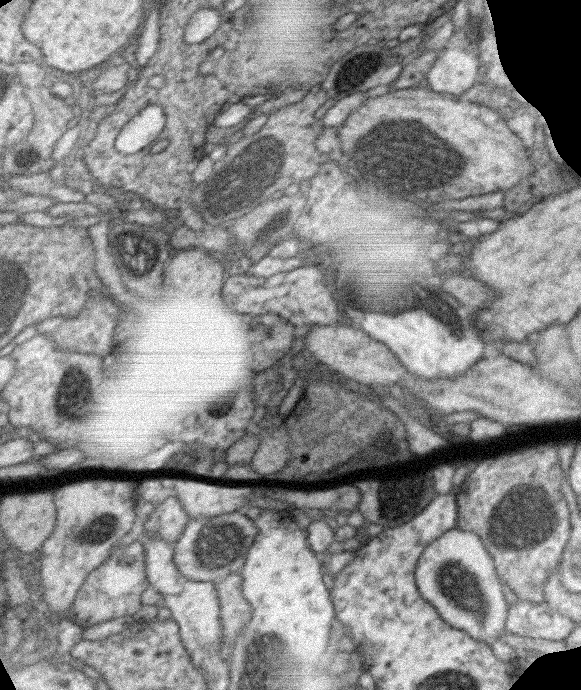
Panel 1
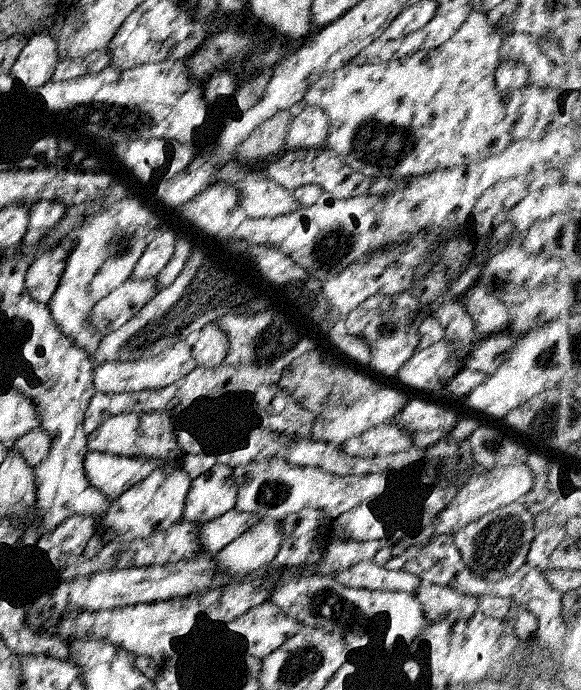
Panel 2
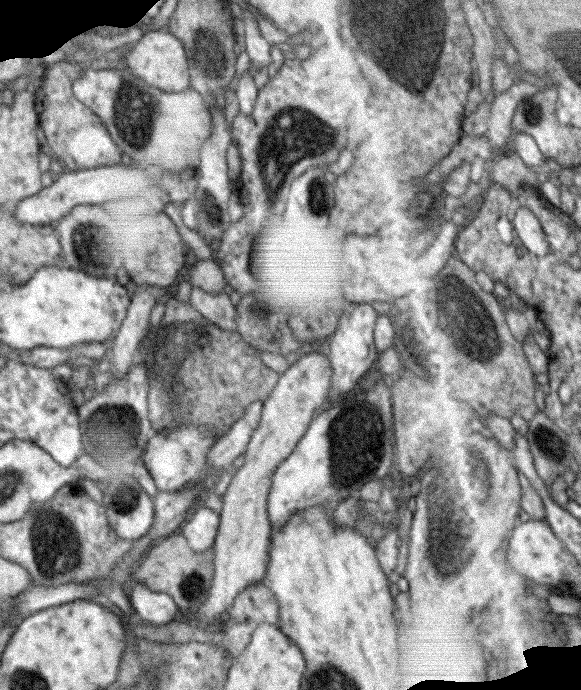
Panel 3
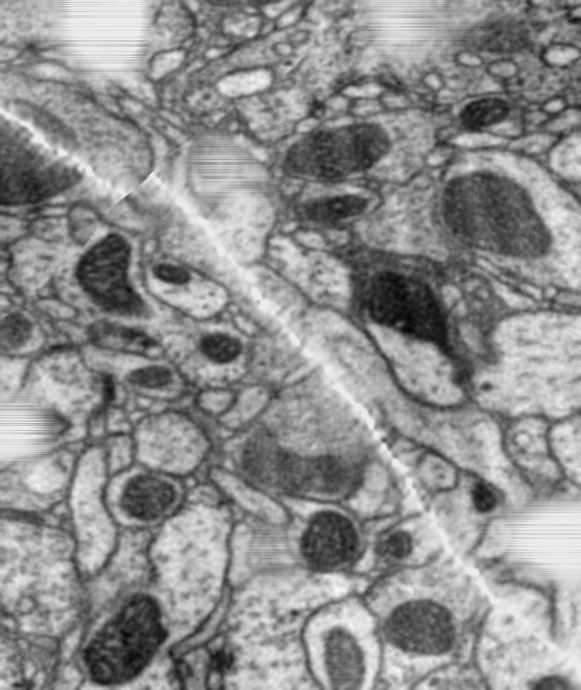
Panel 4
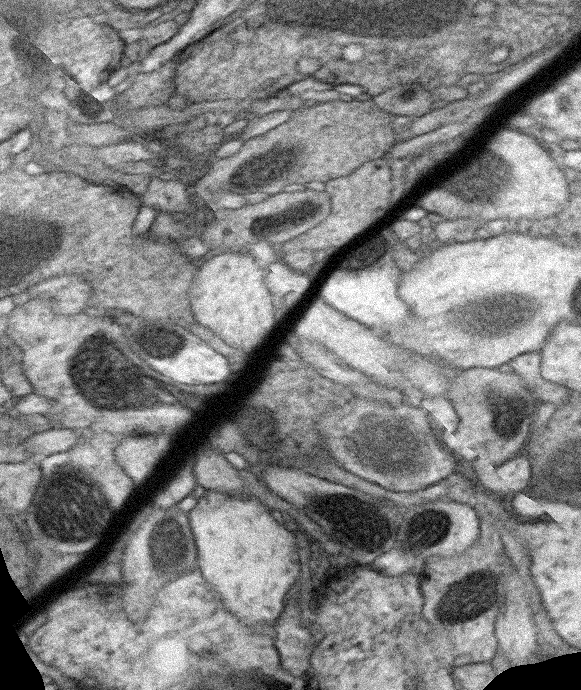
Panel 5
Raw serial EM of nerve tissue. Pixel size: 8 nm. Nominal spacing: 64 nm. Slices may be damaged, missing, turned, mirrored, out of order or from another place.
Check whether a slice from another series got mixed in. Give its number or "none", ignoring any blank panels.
2

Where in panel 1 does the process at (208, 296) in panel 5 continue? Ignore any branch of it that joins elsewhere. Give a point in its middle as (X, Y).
(193, 286)

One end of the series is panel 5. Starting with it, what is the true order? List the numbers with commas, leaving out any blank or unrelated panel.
5, 3, 4, 1

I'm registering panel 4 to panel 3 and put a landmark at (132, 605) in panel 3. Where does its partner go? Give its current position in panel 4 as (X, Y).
(484, 561)

